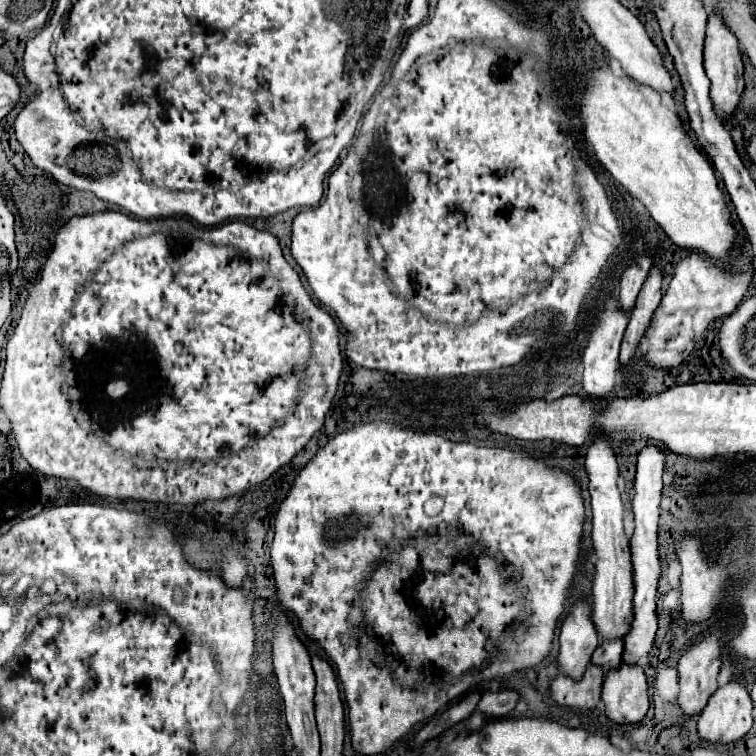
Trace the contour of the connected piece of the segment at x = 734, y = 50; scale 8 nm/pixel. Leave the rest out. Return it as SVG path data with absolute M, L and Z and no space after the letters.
M720 14L708 16L708 28L706 28L706 40L704 40L704 70L712 82L710 96L714 100L714 106L724 114L724 118L728 118L736 108L744 90L744 78L742 78L744 66L742 66L742 54L738 50L738 38L722 20Z

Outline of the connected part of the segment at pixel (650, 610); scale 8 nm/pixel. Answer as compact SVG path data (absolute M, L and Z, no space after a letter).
M644 446L638 454L638 470L634 480L634 492L632 492L632 512L636 530L630 540L632 548L632 564L634 564L634 582L636 582L636 594L634 594L634 620L632 630L624 638L624 652L622 662L624 664L636 664L640 658L648 656L648 652L654 646L654 636L658 630L658 616L656 616L656 588L660 580L660 558L658 558L658 512L660 512L660 494L662 494L662 472L664 472L664 452L656 446Z

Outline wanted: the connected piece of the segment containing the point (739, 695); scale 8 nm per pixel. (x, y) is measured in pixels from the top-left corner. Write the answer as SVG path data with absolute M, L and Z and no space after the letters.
M728 682L718 688L698 718L698 734L710 742L736 742L752 728L752 700L746 686Z

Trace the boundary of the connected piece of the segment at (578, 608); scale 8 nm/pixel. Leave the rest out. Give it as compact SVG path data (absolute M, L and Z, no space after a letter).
M578 602L560 628L558 668L572 680L580 680L584 676L592 652L598 646L598 634L590 614L590 606L586 602Z

